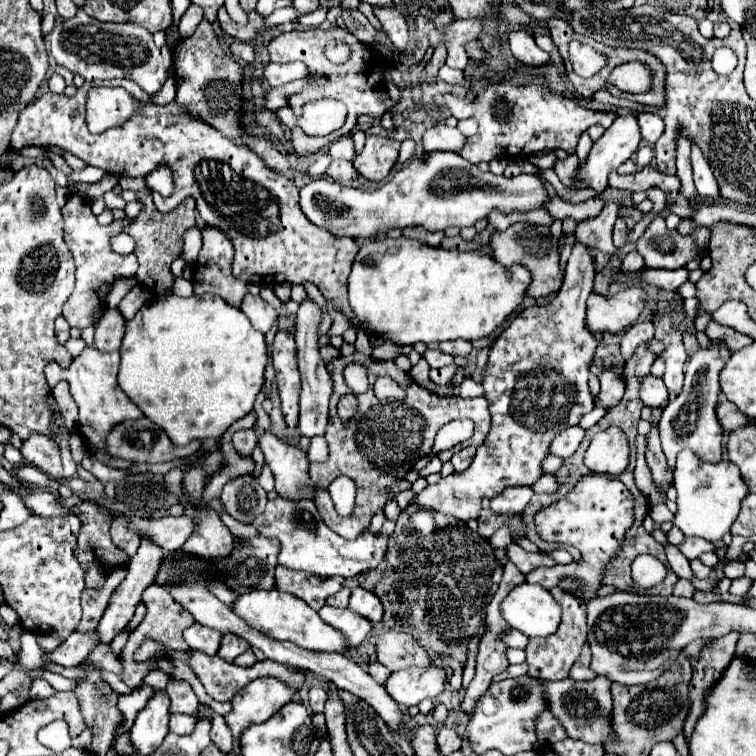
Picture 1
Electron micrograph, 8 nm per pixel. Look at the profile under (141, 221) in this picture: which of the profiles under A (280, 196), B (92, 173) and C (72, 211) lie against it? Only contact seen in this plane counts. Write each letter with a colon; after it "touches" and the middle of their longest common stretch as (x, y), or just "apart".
A: touches (175, 207)
B: apart
C: touches (137, 262)

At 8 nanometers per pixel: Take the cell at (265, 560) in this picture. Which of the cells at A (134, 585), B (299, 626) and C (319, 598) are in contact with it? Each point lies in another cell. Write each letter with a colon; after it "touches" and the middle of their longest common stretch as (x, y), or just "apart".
A: touches (158, 568)
B: touches (255, 589)
C: touches (273, 576)

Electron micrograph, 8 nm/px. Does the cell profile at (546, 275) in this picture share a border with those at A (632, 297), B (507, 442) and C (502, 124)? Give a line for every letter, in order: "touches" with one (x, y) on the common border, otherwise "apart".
A: apart
B: touches (561, 283)
C: apart

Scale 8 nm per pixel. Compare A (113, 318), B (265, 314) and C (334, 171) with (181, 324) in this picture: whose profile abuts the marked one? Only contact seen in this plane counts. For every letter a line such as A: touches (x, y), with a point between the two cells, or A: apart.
A: touches (122, 336)
B: touches (250, 322)
C: apart

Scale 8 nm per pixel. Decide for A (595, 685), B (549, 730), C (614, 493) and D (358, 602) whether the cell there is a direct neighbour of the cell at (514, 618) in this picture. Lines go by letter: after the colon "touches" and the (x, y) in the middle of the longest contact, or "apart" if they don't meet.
A: apart
B: apart
C: touches (538, 585)
D: apart

